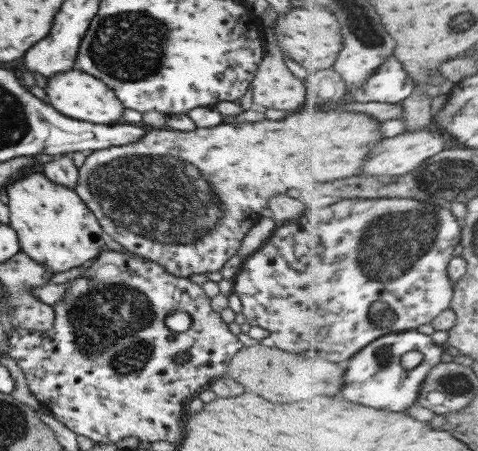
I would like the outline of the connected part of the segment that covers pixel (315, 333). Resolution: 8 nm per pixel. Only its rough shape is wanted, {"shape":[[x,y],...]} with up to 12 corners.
{"shape":[[332,201],[234,276],[259,343],[341,363],[453,308],[462,224]]}

